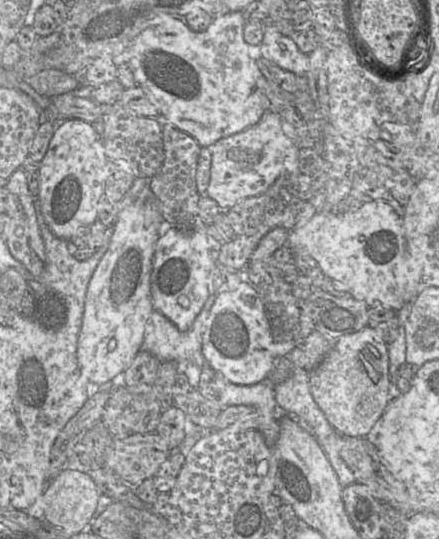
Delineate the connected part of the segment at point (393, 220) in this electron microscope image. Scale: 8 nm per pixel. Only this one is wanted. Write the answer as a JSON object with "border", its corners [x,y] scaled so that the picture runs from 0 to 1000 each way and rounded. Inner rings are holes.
{"border":[[[847,371],[827,377],[813,390],[786,393],[779,397],[759,397],[754,393],[724,393],[692,417],[661,427],[654,453],[672,471],[704,471],[724,488],[738,510],[781,532],[806,555],[829,558],[838,570],[875,570],[909,577],[925,562],[918,557],[918,538],[925,536],[927,481],[923,469],[920,421],[916,403],[884,377],[875,373]]]}

